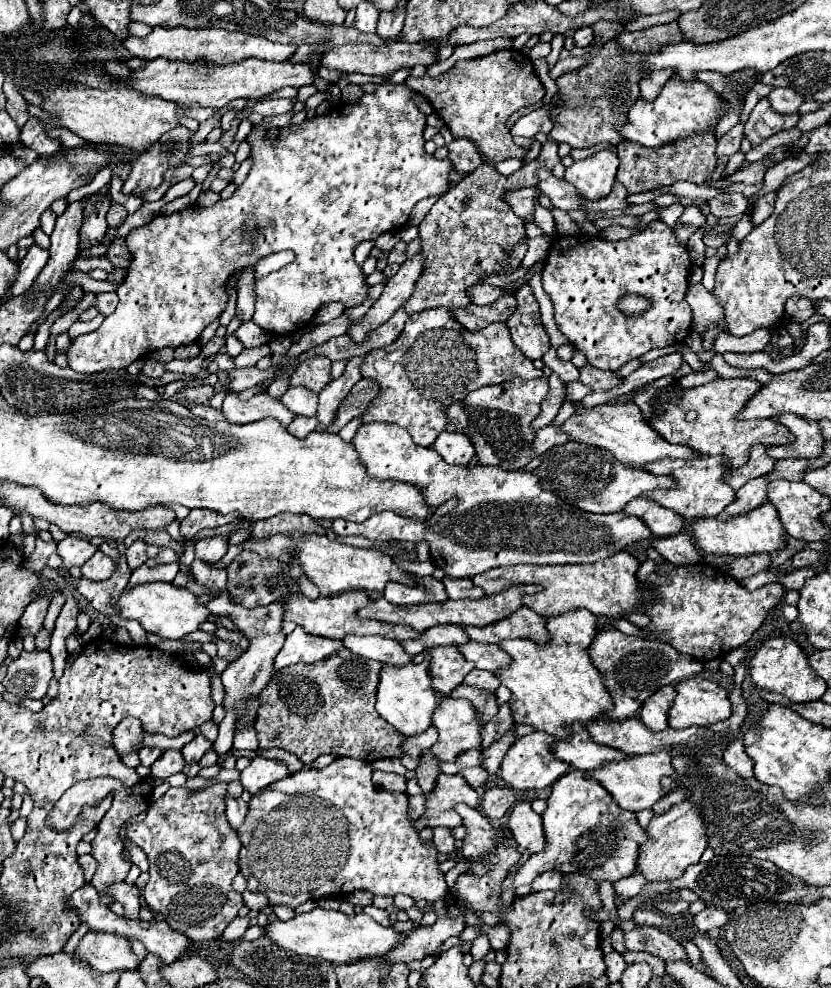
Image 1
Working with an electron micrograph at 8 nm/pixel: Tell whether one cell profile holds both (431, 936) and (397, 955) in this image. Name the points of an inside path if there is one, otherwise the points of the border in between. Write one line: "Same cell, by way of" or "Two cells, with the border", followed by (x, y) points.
Same cell, by way of (414, 947)

